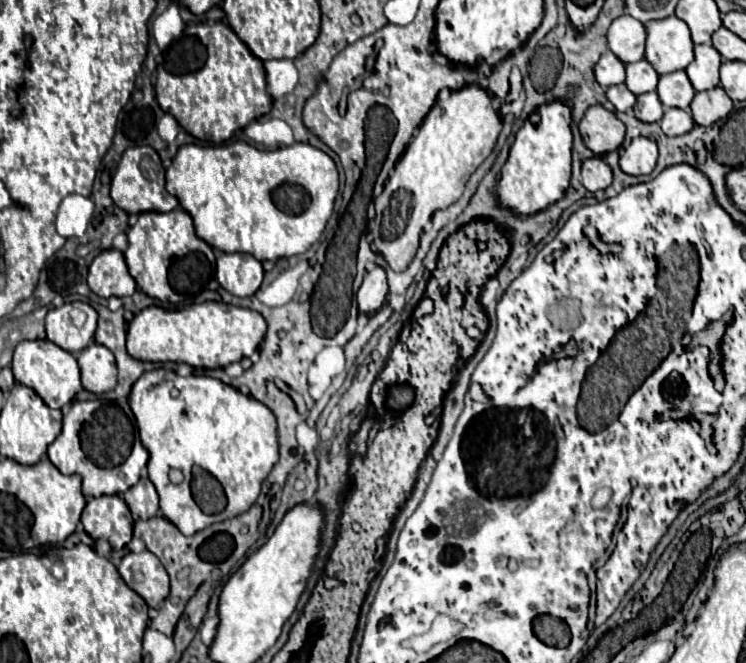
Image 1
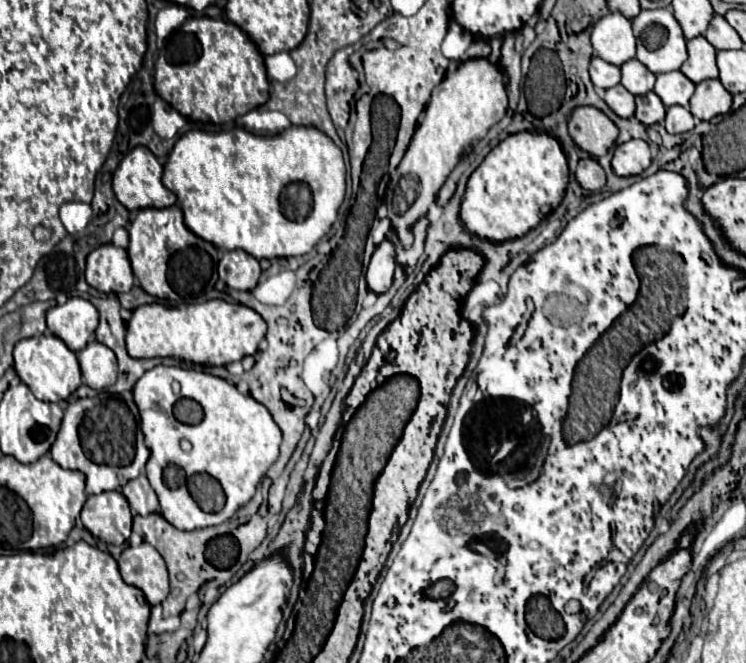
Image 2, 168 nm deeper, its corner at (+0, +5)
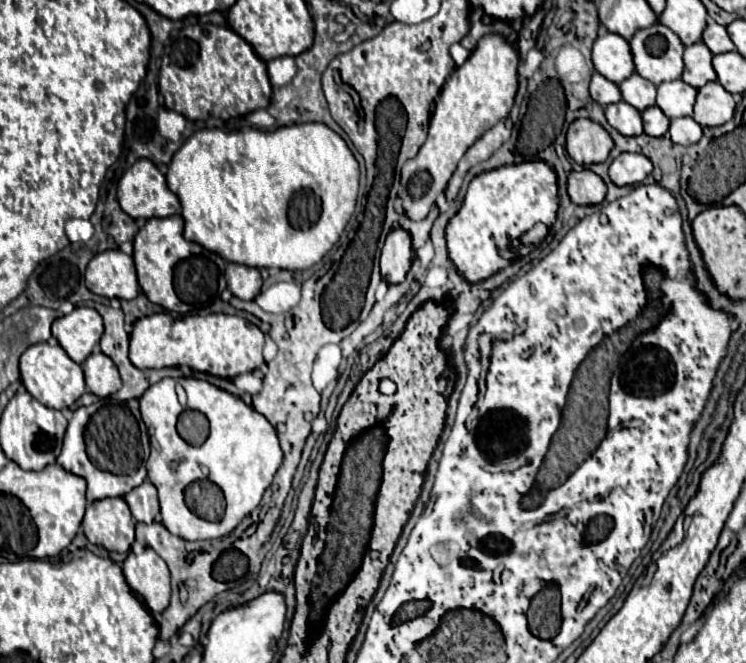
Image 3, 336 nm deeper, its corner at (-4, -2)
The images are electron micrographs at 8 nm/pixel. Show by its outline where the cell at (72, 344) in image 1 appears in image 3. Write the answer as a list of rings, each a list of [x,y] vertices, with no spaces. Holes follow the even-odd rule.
[[[77,307],[73,313],[55,319],[53,337],[61,343],[67,355],[83,363],[103,335],[103,319],[91,307]]]

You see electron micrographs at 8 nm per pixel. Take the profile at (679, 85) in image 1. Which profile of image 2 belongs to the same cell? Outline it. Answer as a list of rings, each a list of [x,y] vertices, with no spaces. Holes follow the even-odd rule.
[[[679,70],[657,74],[657,82],[653,88],[653,92],[661,98],[665,106],[679,104],[683,108],[689,108],[689,98],[693,90],[695,90],[695,84]]]

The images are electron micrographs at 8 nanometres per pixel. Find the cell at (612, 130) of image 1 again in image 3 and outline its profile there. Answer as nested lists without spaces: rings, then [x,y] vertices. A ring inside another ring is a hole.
[[[575,119],[567,129],[567,153],[579,165],[603,163],[613,149],[609,133],[591,119]]]

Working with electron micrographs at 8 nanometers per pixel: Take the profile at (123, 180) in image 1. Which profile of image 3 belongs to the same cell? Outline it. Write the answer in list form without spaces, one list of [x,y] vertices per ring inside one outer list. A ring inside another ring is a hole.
[[[139,159],[119,181],[121,209],[133,219],[169,217],[179,213],[179,199],[169,191],[161,171],[149,161]]]

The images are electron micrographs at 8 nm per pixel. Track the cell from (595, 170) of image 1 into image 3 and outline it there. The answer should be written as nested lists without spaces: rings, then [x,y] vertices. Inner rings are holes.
[[[583,169],[579,173],[569,173],[567,193],[577,205],[599,205],[605,199],[607,187],[597,173]]]

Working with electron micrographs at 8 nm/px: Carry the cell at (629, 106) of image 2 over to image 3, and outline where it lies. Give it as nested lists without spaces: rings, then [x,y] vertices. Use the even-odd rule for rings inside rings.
[[[619,101],[615,105],[607,105],[605,117],[607,117],[607,123],[611,127],[615,127],[621,135],[635,137],[635,135],[643,133],[641,113],[635,113],[635,109],[631,109],[631,105],[627,105],[625,101]]]

